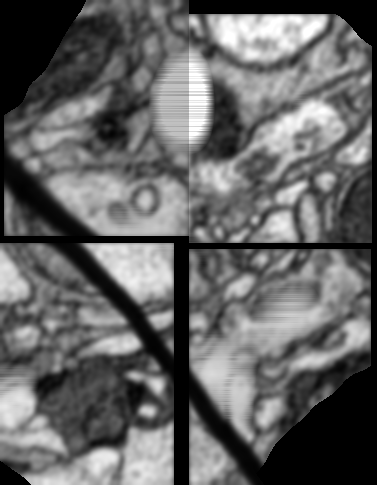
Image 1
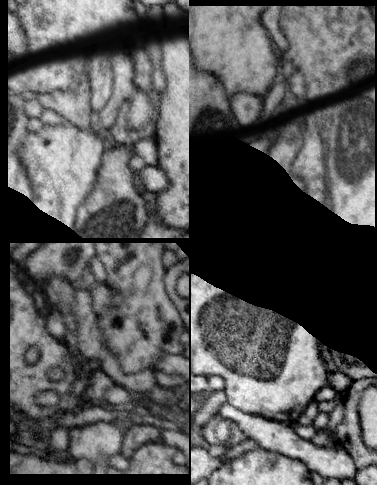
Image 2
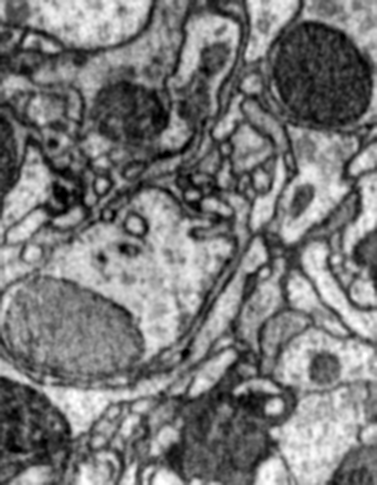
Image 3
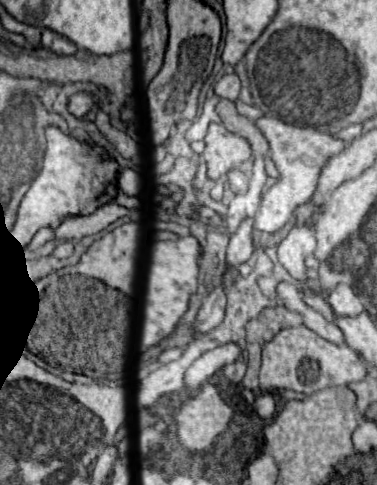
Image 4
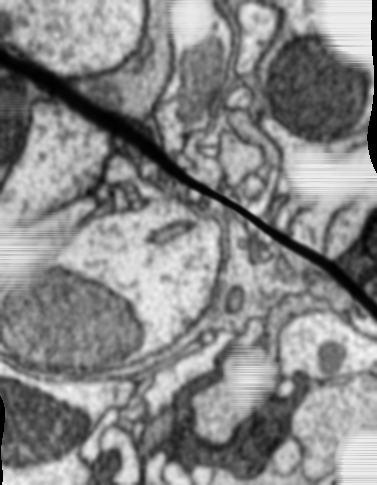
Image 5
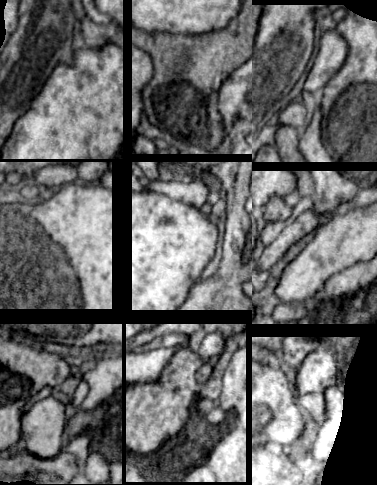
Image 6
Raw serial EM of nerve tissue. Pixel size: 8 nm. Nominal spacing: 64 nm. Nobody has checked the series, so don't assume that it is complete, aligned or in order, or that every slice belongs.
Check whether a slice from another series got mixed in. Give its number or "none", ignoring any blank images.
2

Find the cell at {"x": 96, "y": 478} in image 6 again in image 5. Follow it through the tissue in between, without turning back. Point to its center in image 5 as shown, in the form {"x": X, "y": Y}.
{"x": 178, "y": 479}

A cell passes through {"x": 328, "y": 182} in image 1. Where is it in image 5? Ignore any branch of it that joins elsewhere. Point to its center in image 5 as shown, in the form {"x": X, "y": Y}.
{"x": 240, "y": 98}

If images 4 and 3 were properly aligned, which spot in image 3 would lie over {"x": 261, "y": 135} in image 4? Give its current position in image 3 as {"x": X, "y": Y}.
{"x": 283, "y": 133}

